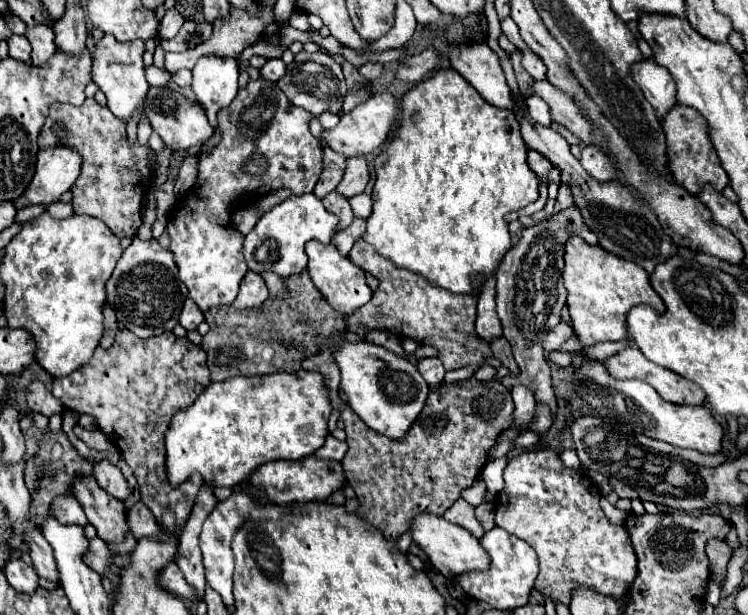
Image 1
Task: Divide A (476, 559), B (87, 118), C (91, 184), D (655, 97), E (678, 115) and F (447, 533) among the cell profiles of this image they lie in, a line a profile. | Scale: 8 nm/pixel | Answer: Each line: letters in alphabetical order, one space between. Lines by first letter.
A F
B C
D
E

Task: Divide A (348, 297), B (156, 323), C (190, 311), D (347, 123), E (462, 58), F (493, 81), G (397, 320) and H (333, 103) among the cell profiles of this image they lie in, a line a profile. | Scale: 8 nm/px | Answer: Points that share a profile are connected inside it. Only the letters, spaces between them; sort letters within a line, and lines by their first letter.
A
B
C
D
E F
G
H

